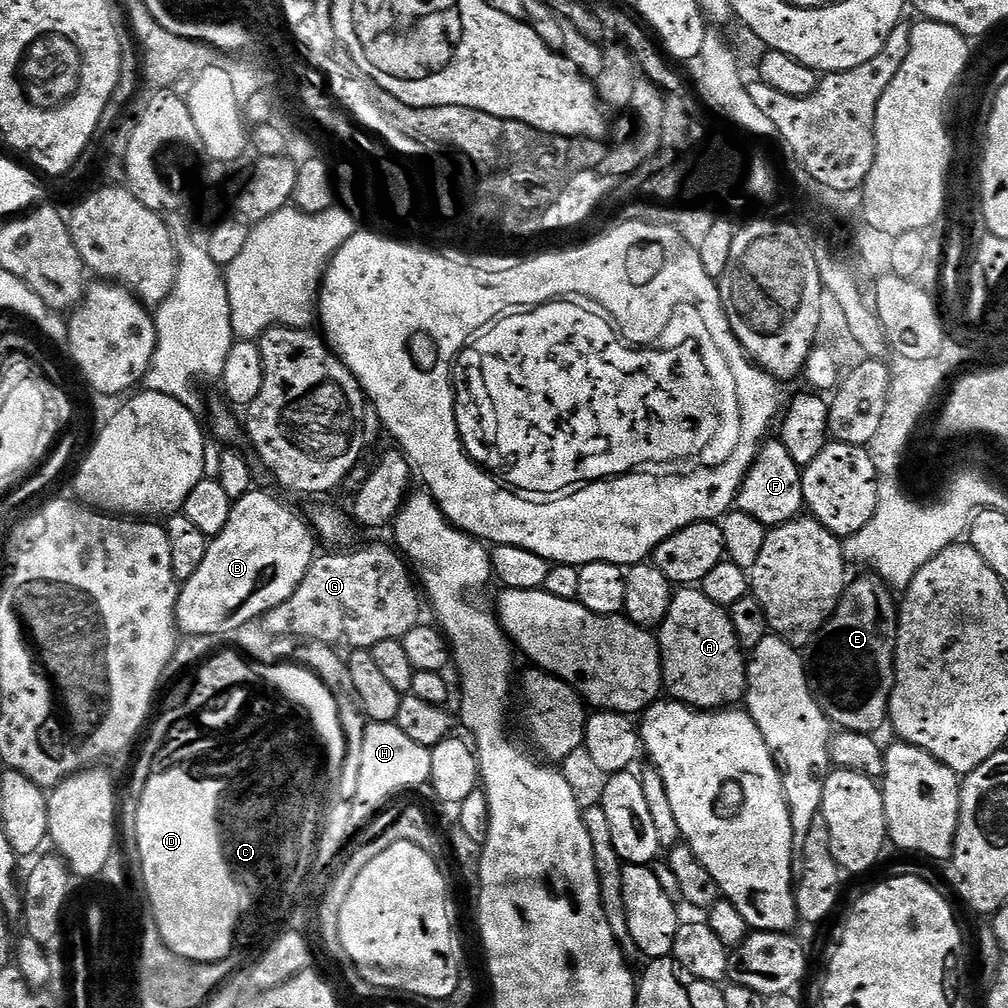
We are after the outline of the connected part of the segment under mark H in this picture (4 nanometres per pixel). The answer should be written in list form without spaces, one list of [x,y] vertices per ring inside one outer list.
[[[395,722],[391,724],[373,724],[366,726],[366,739],[362,742],[362,770],[358,774],[358,790],[351,800],[350,828],[362,827],[387,800],[395,798],[399,792],[408,792],[411,788],[420,788],[430,781],[430,758],[432,749],[418,746],[407,734],[398,730]]]

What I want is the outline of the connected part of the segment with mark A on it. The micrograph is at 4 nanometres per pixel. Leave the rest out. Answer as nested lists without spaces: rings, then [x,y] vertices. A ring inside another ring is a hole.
[[[684,586],[673,595],[670,610],[658,629],[660,661],[664,667],[664,688],[667,695],[680,700],[689,708],[719,710],[739,705],[748,690],[748,664],[746,652],[736,637],[731,615],[718,607],[699,587]]]

